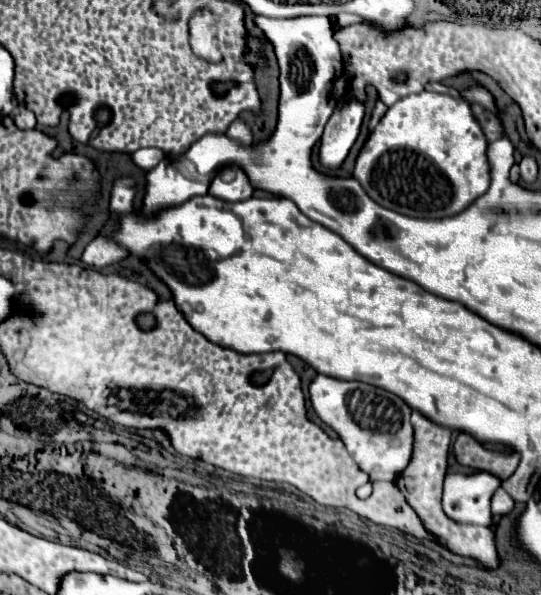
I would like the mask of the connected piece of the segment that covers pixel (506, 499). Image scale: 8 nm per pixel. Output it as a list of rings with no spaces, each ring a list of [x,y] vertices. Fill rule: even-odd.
[[[500,487],[500,489],[494,493],[494,497],[492,497],[492,513],[496,513],[496,515],[506,515],[506,513],[512,511],[512,507],[514,507],[512,497]]]

